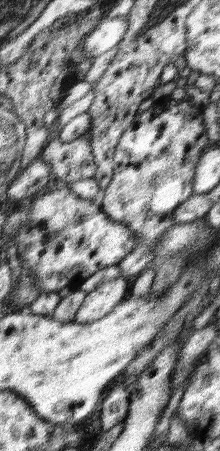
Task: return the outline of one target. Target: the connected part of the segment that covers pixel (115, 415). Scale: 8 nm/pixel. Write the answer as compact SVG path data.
M115 384L109 395L103 399L97 418L101 421L103 432L122 422L128 415L130 392L125 386Z

